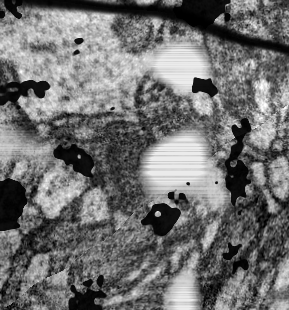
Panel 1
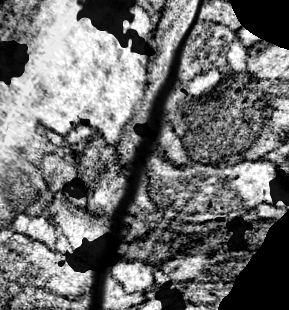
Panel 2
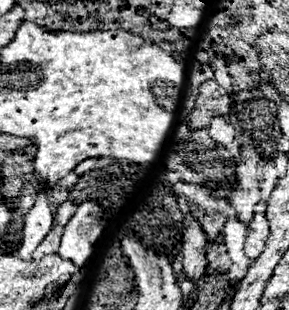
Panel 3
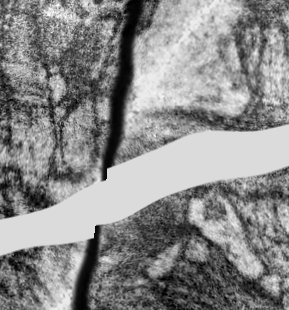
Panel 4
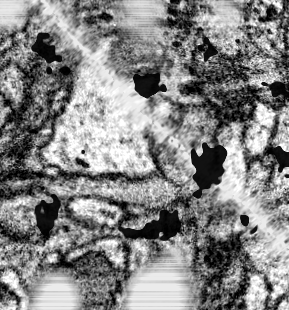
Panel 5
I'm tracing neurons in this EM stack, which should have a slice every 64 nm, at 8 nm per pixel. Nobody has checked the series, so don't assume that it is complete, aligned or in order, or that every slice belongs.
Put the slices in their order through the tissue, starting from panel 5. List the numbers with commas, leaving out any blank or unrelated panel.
5, 2, 4, 1, 3

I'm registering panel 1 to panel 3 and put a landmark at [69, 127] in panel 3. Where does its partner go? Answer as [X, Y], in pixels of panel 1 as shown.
[38, 69]

